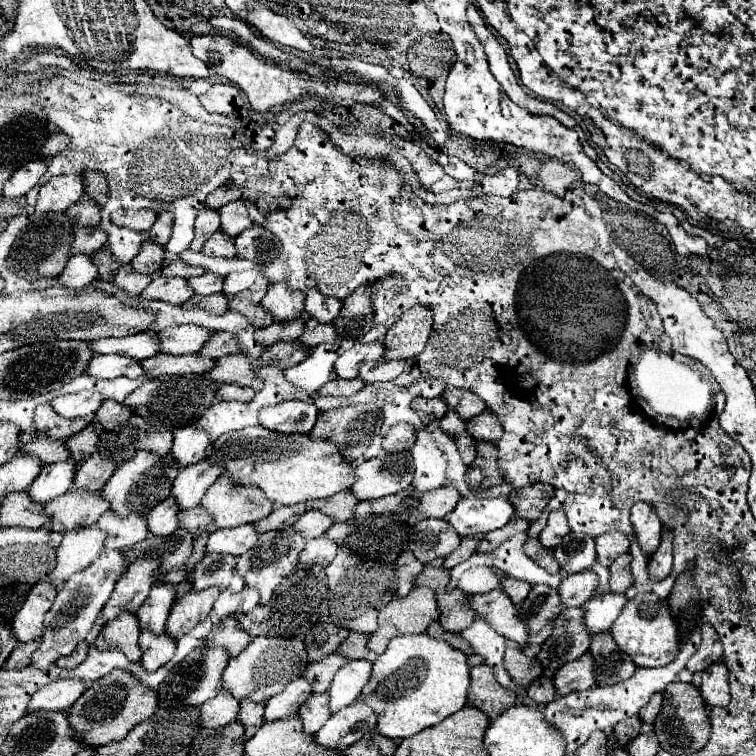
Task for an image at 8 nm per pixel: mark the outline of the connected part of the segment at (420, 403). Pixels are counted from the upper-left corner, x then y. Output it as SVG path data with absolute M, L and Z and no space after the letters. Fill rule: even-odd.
M417 397L417 399L413 399L411 409L419 413L419 417L421 417L421 421L423 421L425 425L443 419L443 415L449 411L449 407L447 407L447 403L443 401L443 397L433 397L433 399Z

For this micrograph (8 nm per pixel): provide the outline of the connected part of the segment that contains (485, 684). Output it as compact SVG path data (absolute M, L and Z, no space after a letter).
M479 665L471 669L469 703L479 707L489 719L495 719L497 715L501 715L517 703L517 693L501 687L491 667Z

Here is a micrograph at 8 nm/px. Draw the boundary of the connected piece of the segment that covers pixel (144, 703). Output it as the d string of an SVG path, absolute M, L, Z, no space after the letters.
M113 669L101 681L95 681L91 689L87 689L79 701L69 709L69 721L73 729L83 739L87 747L107 745L111 741L121 741L125 735L139 725L141 721L149 719L157 711L157 691L137 681L137 677L125 669Z

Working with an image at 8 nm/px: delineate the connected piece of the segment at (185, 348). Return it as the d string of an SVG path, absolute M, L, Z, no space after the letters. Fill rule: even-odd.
M179 325L159 333L163 353L197 353L213 335L211 329L197 325Z

